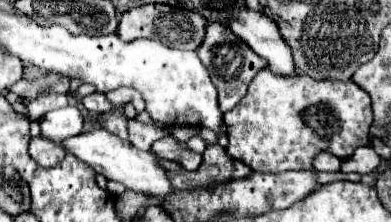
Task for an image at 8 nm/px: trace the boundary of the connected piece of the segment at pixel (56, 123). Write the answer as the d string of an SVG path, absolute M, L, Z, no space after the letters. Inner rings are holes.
M66 106L60 110L48 112L40 120L42 136L46 136L52 142L62 142L70 136L76 136L82 132L82 114L76 106Z

